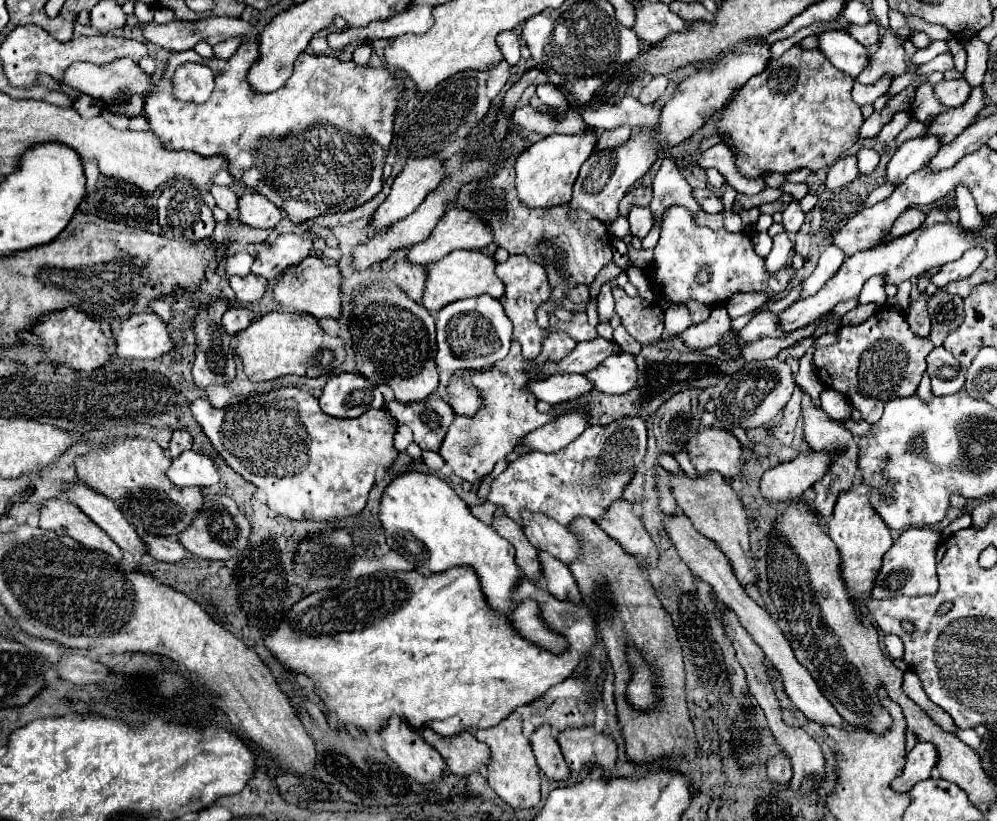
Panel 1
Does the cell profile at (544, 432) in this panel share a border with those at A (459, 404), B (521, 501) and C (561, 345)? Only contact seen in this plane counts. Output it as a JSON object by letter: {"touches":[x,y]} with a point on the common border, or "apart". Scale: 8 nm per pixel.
{"A":"apart","B":{"touches":[557,450]},"C":{"touches":[530,431]}}

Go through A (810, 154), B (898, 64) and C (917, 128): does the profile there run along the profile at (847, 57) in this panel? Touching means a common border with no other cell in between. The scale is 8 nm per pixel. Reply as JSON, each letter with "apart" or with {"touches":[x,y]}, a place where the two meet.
{"A":{"touches":[834,65]},"B":{"touches":[865,68]},"C":"apart"}

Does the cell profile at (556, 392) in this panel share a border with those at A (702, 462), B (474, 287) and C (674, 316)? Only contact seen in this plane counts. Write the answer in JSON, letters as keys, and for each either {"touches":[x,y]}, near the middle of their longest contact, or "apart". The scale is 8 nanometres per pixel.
{"A":"apart","B":"apart","C":"apart"}

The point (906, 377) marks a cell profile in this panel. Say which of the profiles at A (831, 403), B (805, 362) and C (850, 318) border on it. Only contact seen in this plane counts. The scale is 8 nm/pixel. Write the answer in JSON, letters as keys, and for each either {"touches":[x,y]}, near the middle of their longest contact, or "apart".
{"A":{"touches":[840,392]},"B":{"touches":[816,369]},"C":{"touches":[861,322]}}

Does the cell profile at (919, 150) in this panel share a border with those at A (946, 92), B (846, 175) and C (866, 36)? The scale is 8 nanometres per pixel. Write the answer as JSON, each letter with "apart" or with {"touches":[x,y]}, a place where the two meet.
{"A":"apart","B":"apart","C":"apart"}

